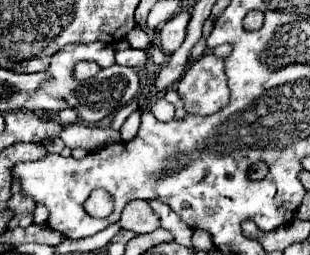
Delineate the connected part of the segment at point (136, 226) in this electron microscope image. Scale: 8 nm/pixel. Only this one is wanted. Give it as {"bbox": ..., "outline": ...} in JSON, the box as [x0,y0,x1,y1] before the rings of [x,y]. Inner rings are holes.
{"bbox":[120,200,160,234],"outline":[[[132,200],[130,204],[126,204],[126,208],[122,212],[120,226],[124,230],[142,234],[142,232],[160,228],[160,218],[154,214],[154,210],[150,208],[150,204],[146,200]]]}

